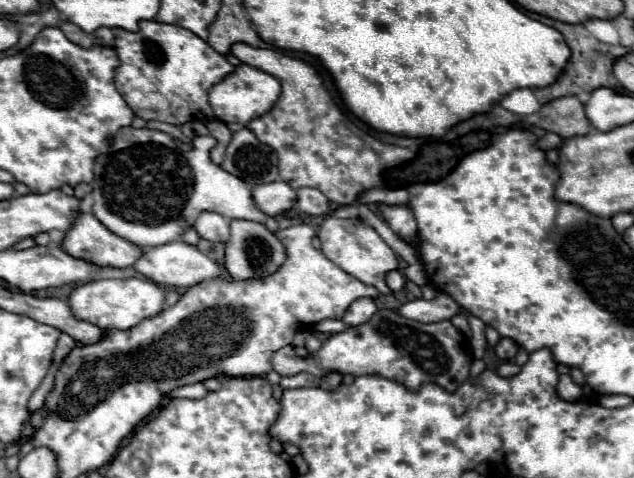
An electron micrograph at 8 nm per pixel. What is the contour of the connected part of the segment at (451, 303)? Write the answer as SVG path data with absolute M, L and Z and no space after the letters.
M439 294L433 300L413 300L413 302L405 302L403 306L397 308L397 312L403 318L409 320L417 320L423 324L433 324L433 322L443 322L443 320L451 320L455 314L459 314L459 304L455 304L455 300L451 300L451 296L447 294Z

